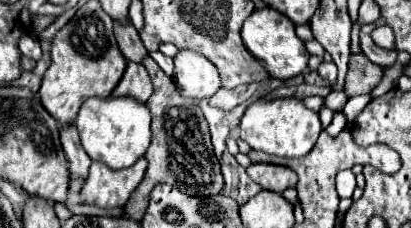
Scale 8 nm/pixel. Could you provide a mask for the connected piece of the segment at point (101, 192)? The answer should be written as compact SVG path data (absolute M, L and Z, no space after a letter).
M141 157L135 165L125 169L109 169L105 163L91 163L89 175L79 191L81 203L97 205L101 209L123 207L129 195L137 189L147 169L147 161Z

